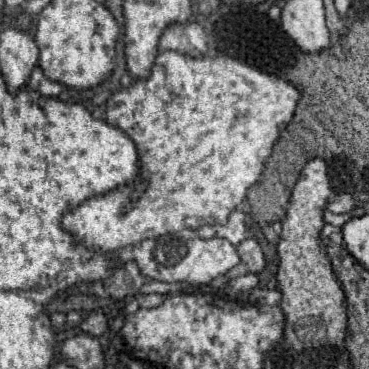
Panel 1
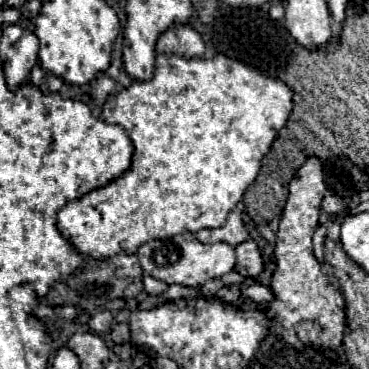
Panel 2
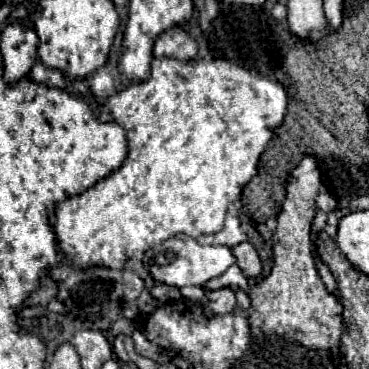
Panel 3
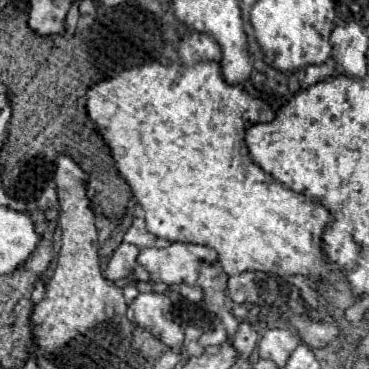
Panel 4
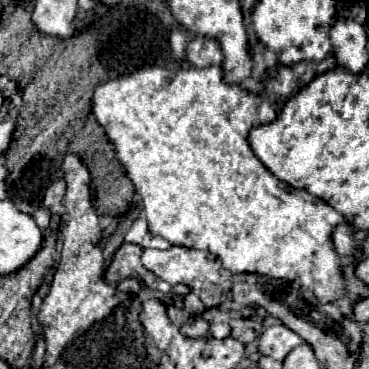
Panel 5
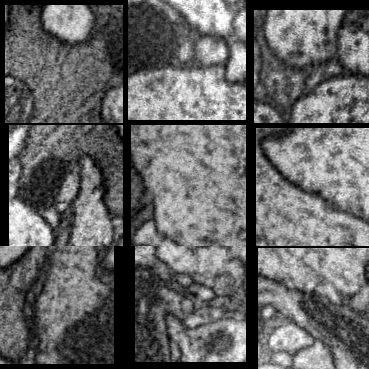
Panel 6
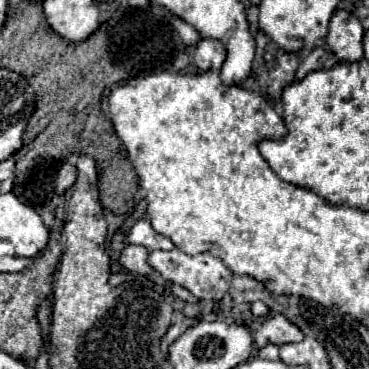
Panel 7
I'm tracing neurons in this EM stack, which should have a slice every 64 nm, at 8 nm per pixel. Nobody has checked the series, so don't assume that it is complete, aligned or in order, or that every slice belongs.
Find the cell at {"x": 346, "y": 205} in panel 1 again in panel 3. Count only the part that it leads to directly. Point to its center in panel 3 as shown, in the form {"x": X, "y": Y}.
{"x": 325, "y": 202}

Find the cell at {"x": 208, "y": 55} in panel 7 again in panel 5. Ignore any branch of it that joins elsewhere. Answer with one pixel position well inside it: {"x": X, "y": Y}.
{"x": 203, "y": 52}

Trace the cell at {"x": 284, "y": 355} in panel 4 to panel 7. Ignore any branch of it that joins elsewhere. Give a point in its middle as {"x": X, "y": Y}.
{"x": 278, "y": 332}

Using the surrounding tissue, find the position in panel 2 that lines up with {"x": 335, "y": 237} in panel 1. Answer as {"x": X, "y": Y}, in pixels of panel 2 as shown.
{"x": 335, "y": 237}

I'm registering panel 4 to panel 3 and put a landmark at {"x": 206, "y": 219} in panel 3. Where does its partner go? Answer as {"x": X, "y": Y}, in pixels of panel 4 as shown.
{"x": 162, "y": 219}

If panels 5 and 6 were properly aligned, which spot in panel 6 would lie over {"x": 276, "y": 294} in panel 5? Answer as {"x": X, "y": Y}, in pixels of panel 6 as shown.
{"x": 288, "y": 296}

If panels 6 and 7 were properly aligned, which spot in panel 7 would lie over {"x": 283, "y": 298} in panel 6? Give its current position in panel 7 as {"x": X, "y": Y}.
{"x": 271, "y": 296}

